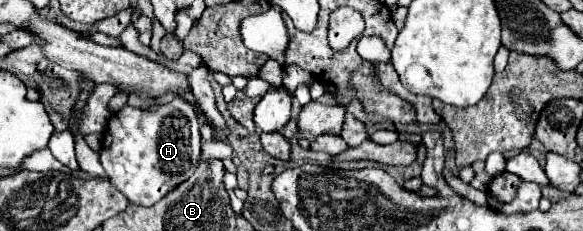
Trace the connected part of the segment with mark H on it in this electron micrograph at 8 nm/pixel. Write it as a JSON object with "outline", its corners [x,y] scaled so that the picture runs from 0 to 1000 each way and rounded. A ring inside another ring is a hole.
{"outline":[[[300,416],[290,450],[266,450],[252,476],[211,459],[201,494],[187,511],[184,563],[177,580],[177,641],[173,641],[173,710],[190,779],[190,797],[218,848],[225,883],[259,892],[273,874],[286,831],[304,814],[317,788],[338,727],[345,675],[345,571],[341,571],[341,511],[328,442],[317,424]]]}

